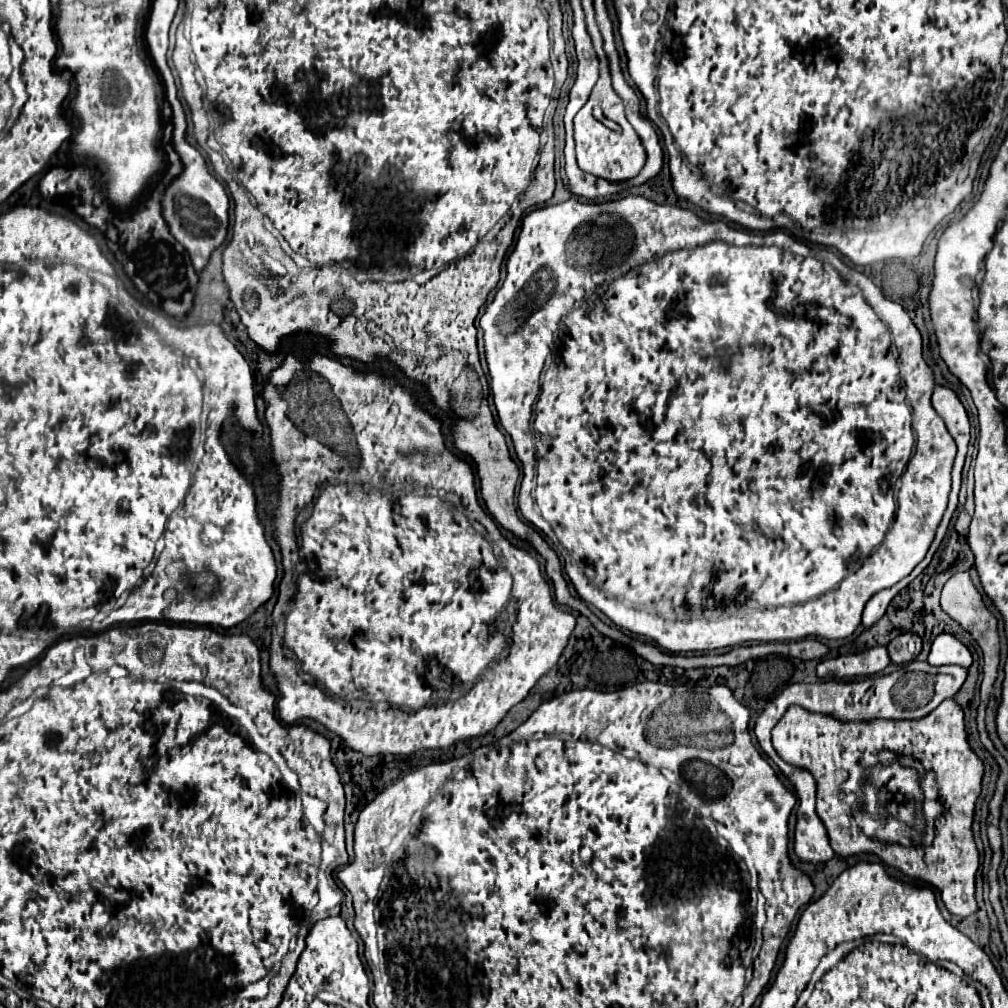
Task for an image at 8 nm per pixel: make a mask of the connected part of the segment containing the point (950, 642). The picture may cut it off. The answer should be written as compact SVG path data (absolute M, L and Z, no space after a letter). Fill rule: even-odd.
M939 634L933 640L931 652L927 656L927 662L931 666L945 666L945 664L953 664L953 666L963 666L969 668L971 666L971 654L969 650L951 634Z

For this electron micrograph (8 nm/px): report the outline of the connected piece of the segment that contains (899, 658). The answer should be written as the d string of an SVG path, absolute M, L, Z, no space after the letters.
M901 634L887 644L887 650L893 664L907 664L921 652L921 638L915 634Z

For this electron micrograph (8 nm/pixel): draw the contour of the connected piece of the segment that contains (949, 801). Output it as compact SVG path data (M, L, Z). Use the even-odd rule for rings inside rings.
M945 700L929 716L919 718L919 720L873 720L873 722L857 722L857 724L859 726L855 726L853 722L851 724L849 722L839 722L833 716L807 712L801 706L791 706L785 712L785 716L779 720L779 724L773 728L773 746L785 762L789 762L793 766L807 768L815 776L815 780L817 780L817 814L819 814L819 818L823 820L825 828L827 828L827 834L829 834L829 840L831 840L831 846L833 846L835 854L853 856L853 854L861 854L861 852L873 852L885 864L899 868L903 874L907 874L911 878L919 878L921 882L935 886L941 892L943 902L945 902L945 906L951 914L957 914L957 916L963 916L963 918L973 914L977 910L975 872L979 868L979 854L977 854L977 848L975 848L975 842L973 842L971 822L973 822L975 800L981 792L983 764L971 752L971 748L967 744L961 706L955 700ZM894 754L903 756L899 762L904 767L912 767L912 764L917 760L917 762L923 764L925 770L931 770L924 772L924 779L920 779L920 788L919 776L917 776L915 770L901 768L897 760L895 760L893 766L889 766L895 758ZM863 758L878 759L883 767L889 766L889 768L877 768L877 770L881 770L879 780L877 780L875 772L871 774L871 778L877 782L879 790L885 790L885 792L879 792L879 800L883 804L876 798L878 789L868 780L869 775L864 774L863 769L860 767L860 759ZM921 798L923 798L925 819L935 819L935 840L933 840L931 846L926 846L926 842L922 842L920 846L925 845L925 848L915 848L913 838L909 838L909 846L901 846L901 842L885 844L885 842L879 842L879 838L876 836L870 837L868 835L869 827L881 827L881 821L888 821L882 817L882 810L887 810L887 808L897 818L901 818L903 822L915 822L917 830L923 830L923 826L917 822L917 816L915 816L921 810Z

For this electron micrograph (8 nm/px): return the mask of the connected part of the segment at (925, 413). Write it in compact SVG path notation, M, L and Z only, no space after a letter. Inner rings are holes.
M627 196L627 198L621 198L621 200L613 200L613 202L601 202L601 204L593 204L593 202L581 202L581 200L575 200L575 198L571 198L571 200L567 200L567 202L561 202L561 204L553 204L553 206L545 206L545 208L537 208L537 210L533 210L533 212L531 212L531 214L527 214L527 216L525 216L525 218L523 218L523 224L521 224L521 232L519 232L519 238L517 238L517 244L515 244L515 250L513 250L513 252L511 252L511 254L509 254L509 258L507 258L507 276L505 276L505 280L503 280L503 284L501 284L501 288L499 288L499 290L497 290L497 294L495 294L495 298L493 298L493 302L491 302L491 304L489 304L489 306L487 306L487 308L485 308L485 314L483 314L483 316L481 316L481 322L479 322L479 326L481 326L481 328L483 328L483 332L485 332L485 358L487 358L487 368L489 368L489 374L491 374L491 392L493 392L493 404L495 404L495 408L497 408L497 414L499 414L499 420L501 420L501 424L503 424L503 428L505 428L505 430L507 430L507 432L509 432L509 436L511 436L511 440L513 440L513 446L515 446L515 452L517 452L517 458L519 458L519 460L521 460L521 464L523 464L523 480L521 480L521 490L519 490L519 498L517 498L517 502L519 502L519 510L521 510L521 514L523 514L523 518L525 518L525 520L527 520L527 522L529 522L529 524L533 524L533 526L535 526L535 528L539 528L539 530L541 530L541 532L545 532L545 534L547 534L547 536L555 536L555 535L556 535L556 537L557 537L557 538L558 538L558 540L559 540L559 542L560 542L560 544L561 544L561 545L562 545L562 546L565 546L565 550L567 550L567 552L568 552L568 554L569 554L569 557L565 557L565 560L564 560L564 570L565 570L565 564L566 564L566 563L572 563L572 564L567 564L567 576L569 576L569 578L571 578L571 584L573 584L573 586L575 586L575 590L577 590L577 594L579 594L579 598L581 598L581 600L585 600L585 602L589 602L589 604L593 604L593 606L597 606L597 608L599 608L599 610L601 610L601 612L603 612L603 614L605 614L605 616L607 616L607 618L609 618L609 620L611 620L611 622L615 622L615 624L617 624L617 626L619 626L619 628L623 628L623 630L629 630L629 632L633 632L633 634L639 634L639 636L643 636L643 638L647 638L647 640L651 640L651 642L653 642L653 644L655 644L655 646L659 646L659 648L663 648L663 650L667 650L667 652L675 652L675 654L677 654L677 652L707 652L707 650L717 650L717 648L729 648L729 646L737 646L737 644L745 644L745 642L791 642L791 640L803 640L803 638L827 638L827 640L841 640L841 638L847 638L847 636L851 636L851 634L853 634L853 632L855 632L855 630L857 630L857 626L859 626L859 624L861 624L861 612L863 612L863 608L865 608L865 604L867 604L867 600L869 600L869 598L871 598L871 596L873 596L873 594L877 594L877 592L879 592L879 590L885 590L885 588L889 588L889 586L895 586L895 584L897 584L897 582L899 582L899 580L903 580L903 578L905 578L905 576L907 576L907 574L909 574L909 572L911 572L911 570L913 570L913 568L915 568L915 566L917 566L917 564L919 564L919 562L921 562L921 560L923 560L923 558L925 558L925 554L927 554L927 550L929 550L929 544L931 544L931 542L933 542L933 538L935 538L935 530L937 530L937 526L939 526L939 522L941 522L941 518L943 518L943 514L945 514L945 508L947 508L947 498L949 498L949 490L951 490L951 466L953 466L953 460L955 460L955 452L957 452L957 448L955 448L955 442L953 442L953 438L951 438L951 434L949 434L949 432L947 432L947 428L945 428L945 422L943 422L943 418L941 418L941 416L939 416L939 414L937 414L937 412L935 412L935 410L933 410L933 406L931 406L931 394L933 394L933 388L935 388L935 380L933 380L933 372L931 372L931 368L929 368L929 366L927 366L927 364L925 364L925 360L923 360L923 346L921 346L921 334L919 334L919 330L917 330L917 328L915 328L915 324L913 324L913 322L911 322L911 318L909 318L909 314L907 314L907 312L905 312L905 310L903 310L903 306L901 306L901 304L897 304L897 302L893 302L893 300L887 300L887 298L885 298L885 296L883 296L883 290L882 290L882 289L881 289L881 290L880 290L880 289L879 289L879 288L878 288L878 287L876 287L876 286L875 286L875 284L873 284L873 280L872 280L872 279L871 279L871 278L867 278L867 277L868 277L868 276L866 276L866 275L865 275L865 274L861 274L861 272L859 272L859 271L857 271L857 270L853 270L853 268L851 268L851 267L849 267L849 266L848 266L848 265L846 265L846 264L845 264L845 263L844 263L844 262L843 262L843 261L842 261L842 260L841 260L841 258L840 258L840 257L839 257L839 256L838 256L838 255L837 255L837 253L836 253L836 252L835 252L835 251L833 251L833 250L831 250L831 249L829 249L829 248L827 248L827 247L824 247L824 246L822 246L822 245L815 245L815 247L813 247L813 248L810 248L810 247L811 247L811 246L808 246L808 245L807 245L807 244L806 244L806 243L805 243L805 242L802 242L802 241L801 241L801 243L800 243L800 244L799 244L799 246L794 246L794 253L793 253L793 252L791 252L791 250L781 250L781 248L787 248L787 246L791 246L791 244L793 244L793 242L795 242L795 240L793 240L793 236L789 236L789 234L787 234L787 232L771 232L771 234L759 234L759 232L749 232L749 230L741 230L741 228L735 228L735 226L729 226L729 225L728 225L728 224L727 224L727 222L726 222L726 221L724 221L724 220L715 220L715 221L709 221L709 222L705 222L705 220L701 220L701 218L699 218L699 216L697 216L697 214L695 214L695 212L691 212L691 210L685 210L685 208L679 208L679 206L667 206L667 204L655 204L655 202L651 202L651 200L647 200L647 198L643 198L643 196ZM591 288L597 288L597 290L595 290L595 294L589 294L589 298L585 298L585 302L581 302L581 306L573 306L573 302L575 302L575 300L581 300L581 298L583 298L583 296L585 296L585 292L587 292L587 290L591 290ZM551 344L553 344L553 346L557 346L557 348L555 348L555 352L553 352L553 362L551 362L551 364L549 364L549 368L547 368L547 372L545 372L545 378L543 378L543 384L541 384L541 394L539 394L539 376L541 376L541 370L543 370L543 364L545 364L545 358L547 358L547 354L549 354L549 352L551 352ZM591 346L603 346L603 350L597 350L597 358L595 358L595 360L599 360L599 364L597 364L597 370L599 370L599 372L597 372L597 374L595 374L595 378L593 378L593 380L595 380L595 384L593 384L593 386L595 386L595 388L591 388L591 390L593 390L593 392L589 392L589 364L591 364ZM891 384L893 384L893 386L895 386L895 388L897 388L897 396L891 396ZM535 400L537 400L537 402L536 402L536 414L535 414L535 421L534 421L534 422L533 422L533 428L534 428L534 441L535 441L535 444L533 444L533 430L531 430L531 420L533 420L533 404L535 404ZM753 524L763 524L763 542L743 542L743 544L741 544L741 542L739 542L739 544L737 544L737 536L739 536L739 534L741 534L741 528L751 528L751 526L753 526ZM729 602L733 602L733 606L735 606L735 608L749 608L749 610L739 610L739 612L737 612L737 614L733 614L733 616L721 616L721 618L717 618L717 620L707 620L707 618L713 618L713 614L721 614L721 610L725 610L725 608L723 608L723 606L729 606ZM687 610L689 610L689 620L685 620L685 618L683 618L683 620L665 620L665 618L671 618L671 616L677 616L677 618L681 618L681 616L685 616L685 612L687 612Z

